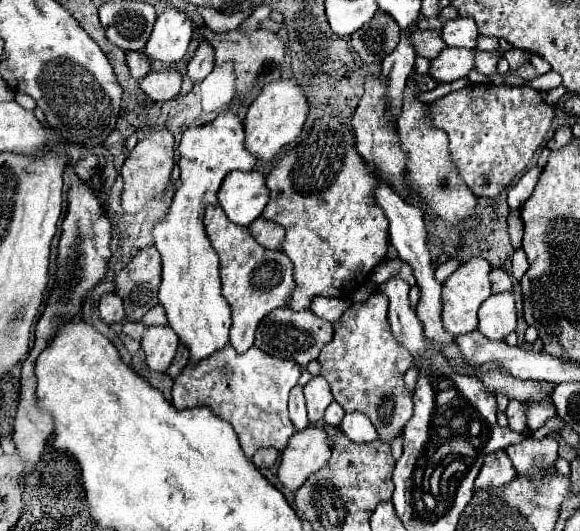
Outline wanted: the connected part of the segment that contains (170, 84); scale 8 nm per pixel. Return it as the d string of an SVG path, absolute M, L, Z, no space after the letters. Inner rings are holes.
M164 68L160 72L150 72L140 80L140 86L154 102L166 102L180 94L182 74L176 68Z

